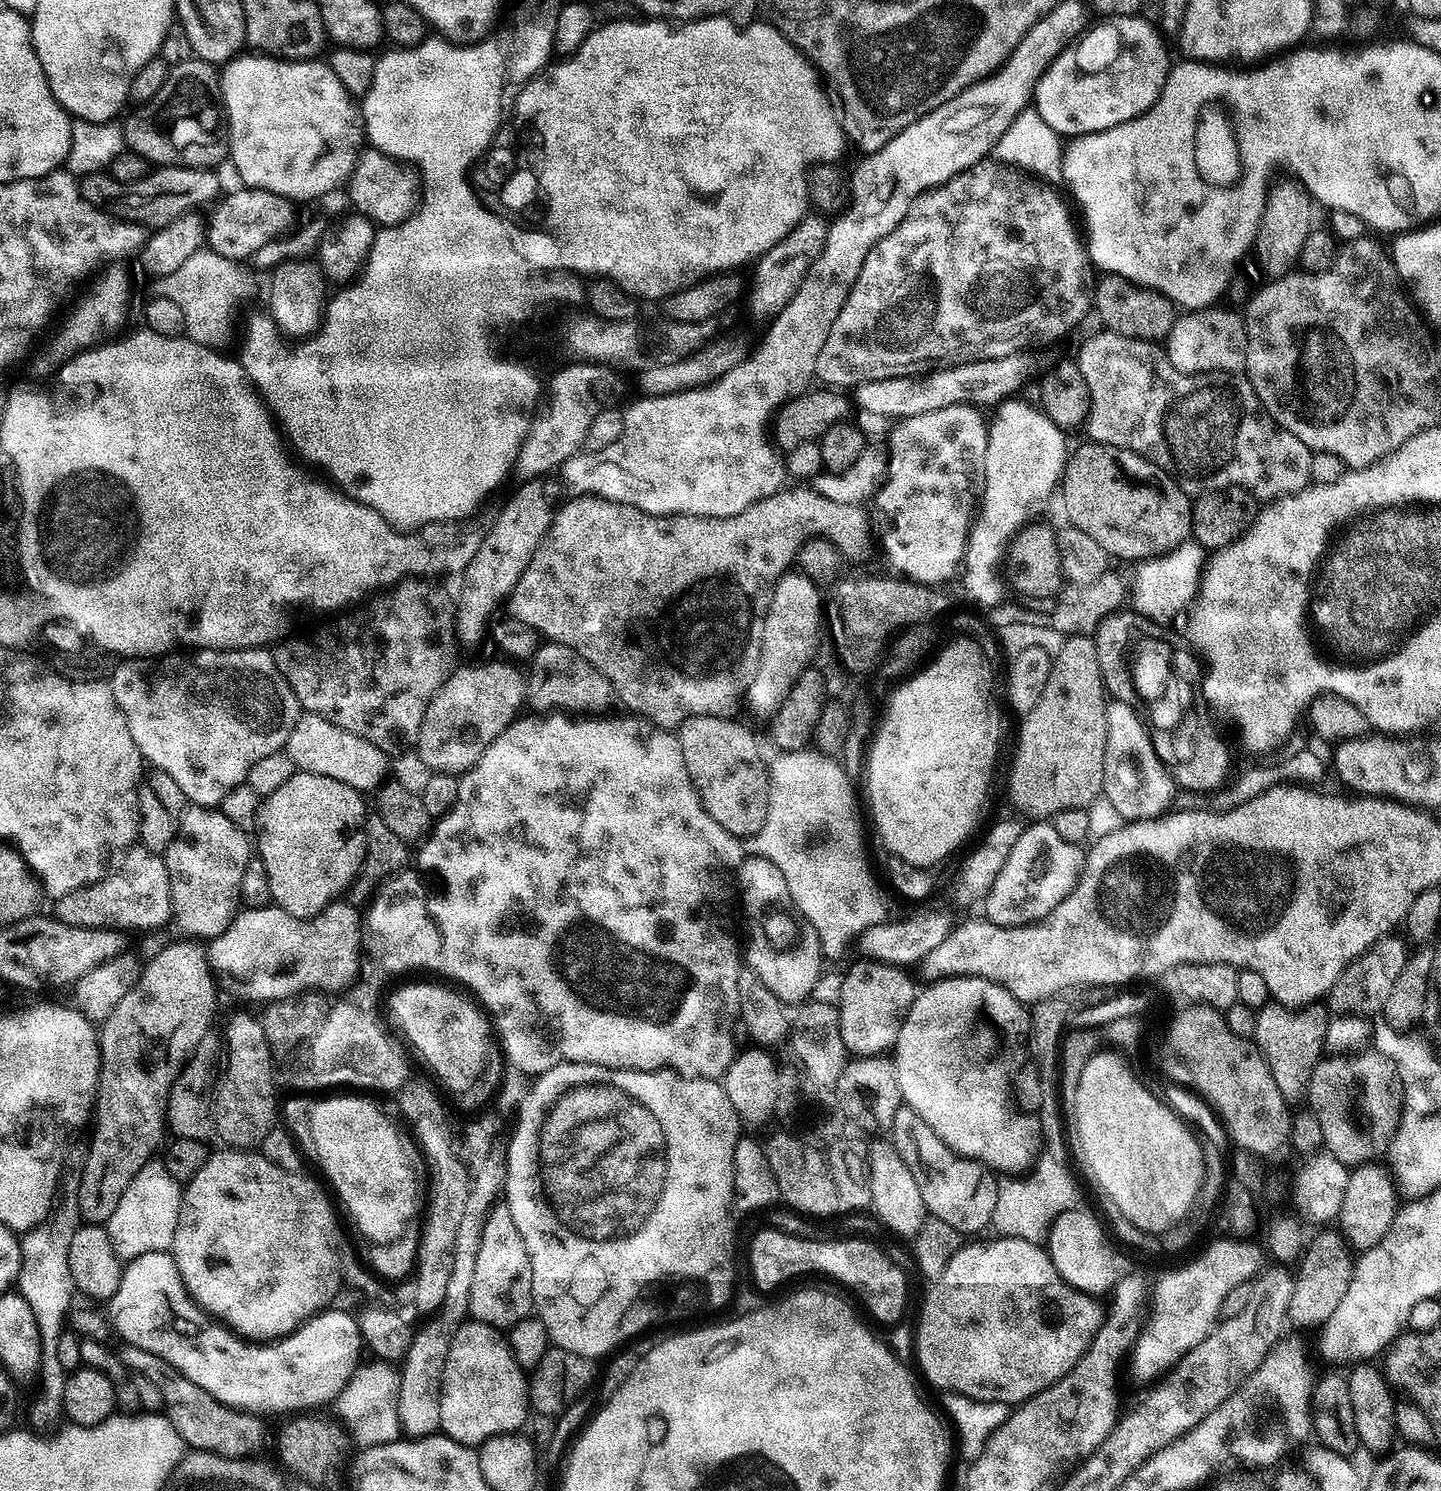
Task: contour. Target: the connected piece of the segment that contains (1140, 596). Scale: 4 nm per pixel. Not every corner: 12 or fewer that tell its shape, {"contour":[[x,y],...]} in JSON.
{"contour":[[1191,538],[1139,561],[1131,607],[1167,626],[1195,597],[1206,549]]}

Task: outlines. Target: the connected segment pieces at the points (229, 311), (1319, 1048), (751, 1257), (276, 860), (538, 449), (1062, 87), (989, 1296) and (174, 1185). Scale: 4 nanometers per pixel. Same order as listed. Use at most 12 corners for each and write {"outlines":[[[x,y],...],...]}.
{"outlines":[[[204,246],[159,281],[189,340],[227,349],[245,265]],[[1269,1002],[1254,1043],[1289,1106],[1308,1095],[1330,1013]],[[762,1227],[748,1248],[768,1292],[799,1272],[833,1276],[884,1324],[908,1280],[880,1248]],[[299,770],[261,799],[275,907],[308,920],[364,865],[364,800]],[[607,367],[547,377],[551,401],[519,460],[531,480],[583,449],[610,396]],[[1139,14],[1093,23],[1036,83],[1061,138],[1133,120],[1168,48]],[[1022,1238],[961,1243],[916,1324],[936,1388],[1019,1406],[1105,1305]],[[145,1163],[106,1225],[121,1261],[164,1254],[182,1186]]]}

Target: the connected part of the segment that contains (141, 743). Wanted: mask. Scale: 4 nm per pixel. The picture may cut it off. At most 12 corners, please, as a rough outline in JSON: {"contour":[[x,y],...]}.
{"contour":[[262,648],[117,663],[130,738],[216,808],[300,699]]}

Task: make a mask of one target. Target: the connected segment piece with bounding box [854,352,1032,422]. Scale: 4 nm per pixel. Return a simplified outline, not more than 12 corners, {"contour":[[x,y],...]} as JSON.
{"contour":[[1027,353],[855,387],[889,421],[951,404],[995,406],[1030,376]]}

